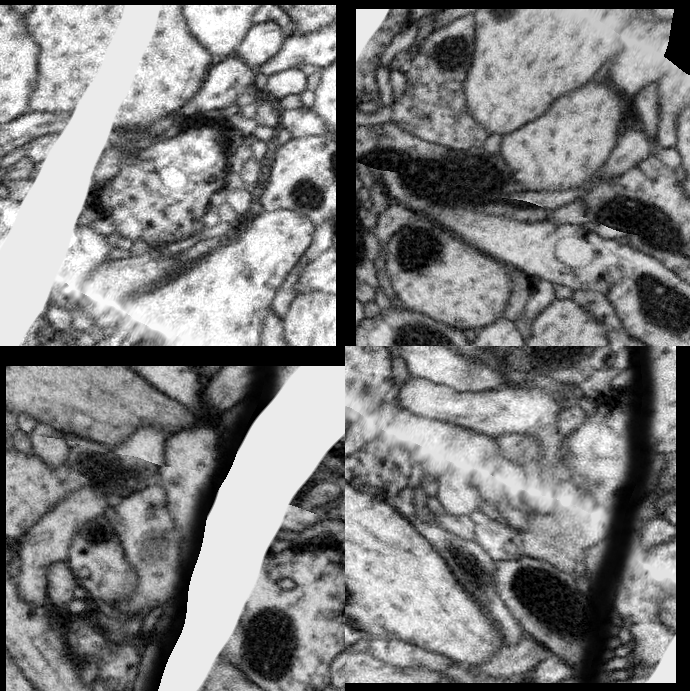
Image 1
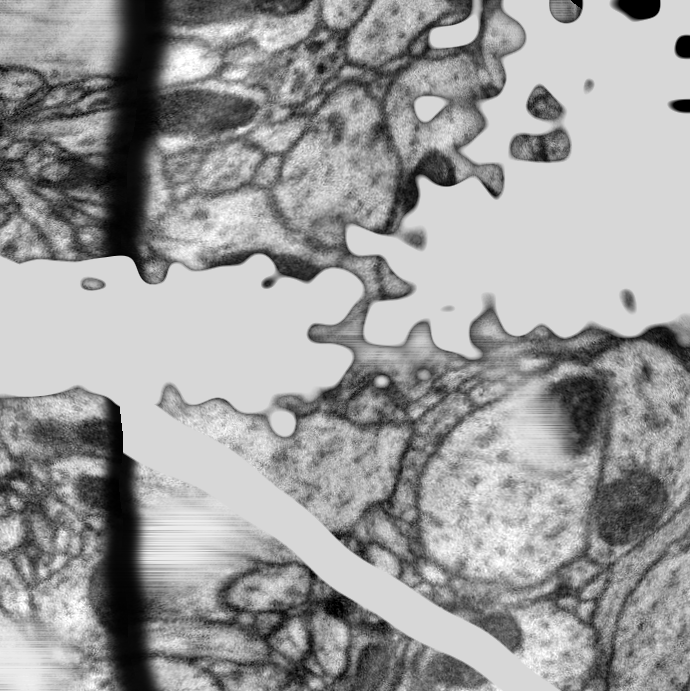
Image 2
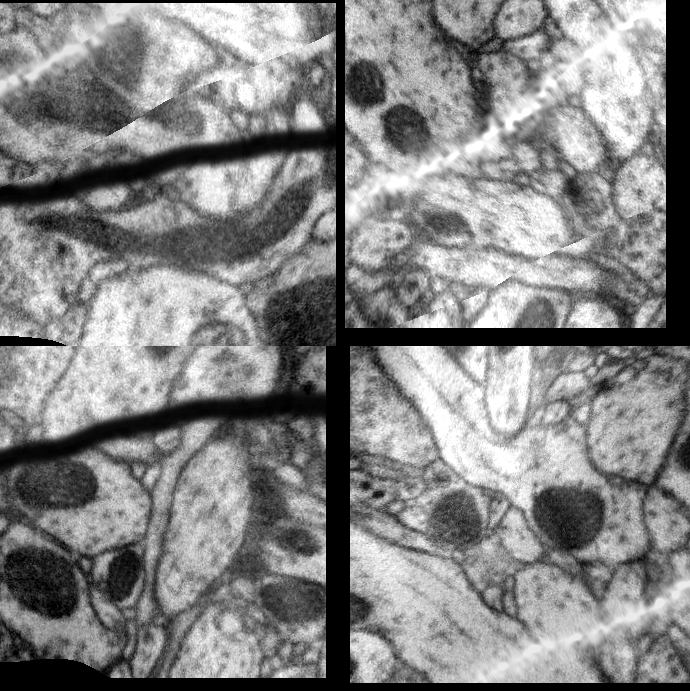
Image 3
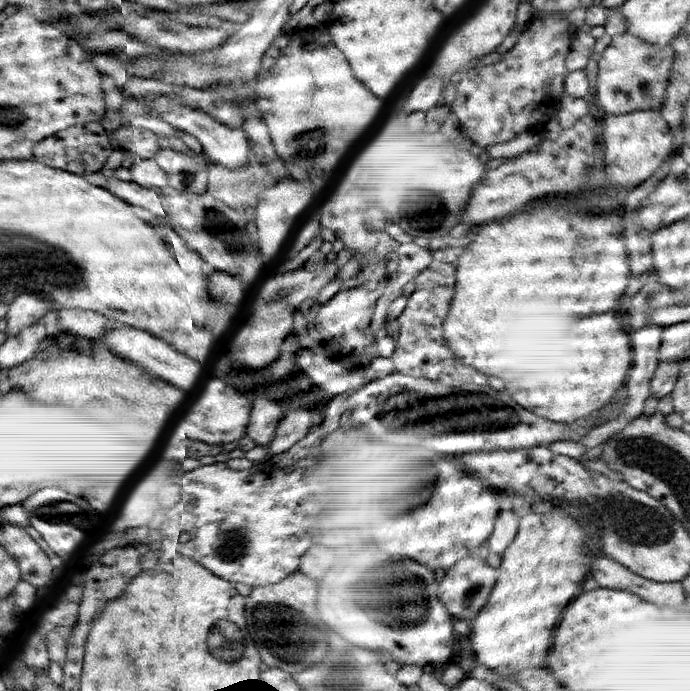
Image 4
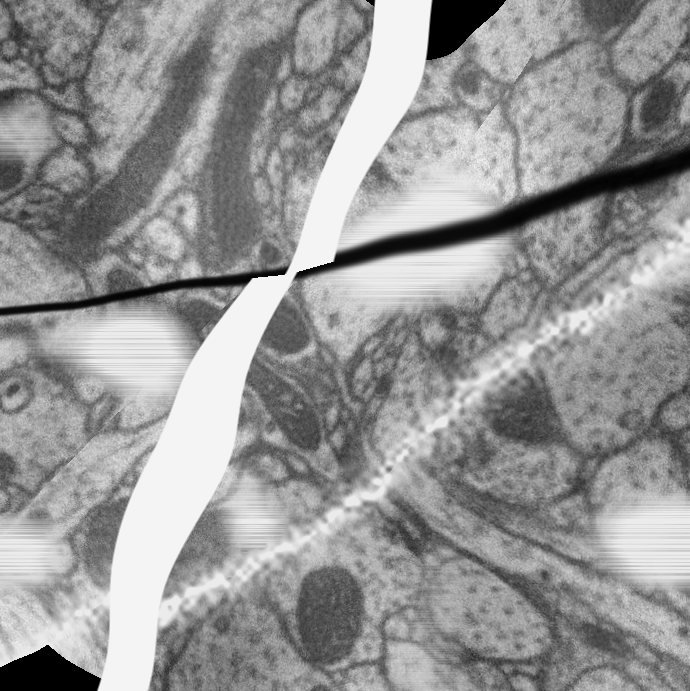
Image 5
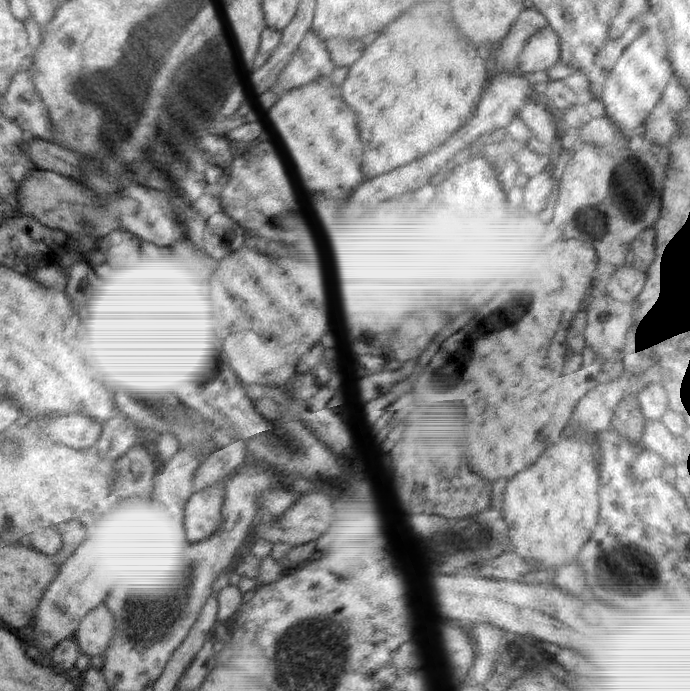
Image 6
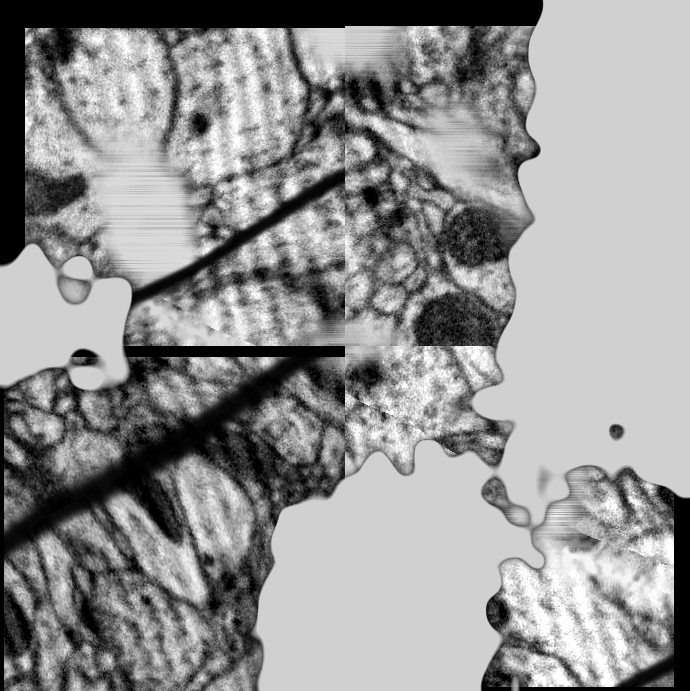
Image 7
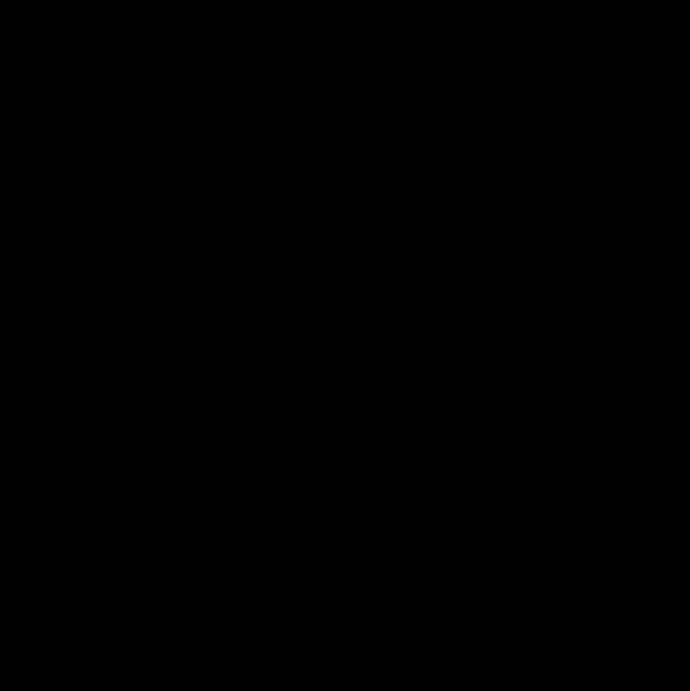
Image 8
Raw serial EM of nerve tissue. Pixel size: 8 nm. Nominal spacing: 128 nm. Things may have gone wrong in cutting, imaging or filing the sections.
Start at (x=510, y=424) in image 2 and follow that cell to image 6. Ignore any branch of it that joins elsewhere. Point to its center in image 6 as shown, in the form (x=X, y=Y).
(x=489, y=384)

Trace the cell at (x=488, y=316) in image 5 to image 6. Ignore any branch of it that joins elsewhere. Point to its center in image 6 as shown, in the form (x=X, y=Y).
(x=422, y=327)

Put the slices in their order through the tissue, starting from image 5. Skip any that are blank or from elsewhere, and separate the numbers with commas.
5, 6, 1, 4, 7, 3, 2

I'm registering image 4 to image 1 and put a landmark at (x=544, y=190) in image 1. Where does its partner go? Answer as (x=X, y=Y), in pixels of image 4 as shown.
(x=552, y=427)

